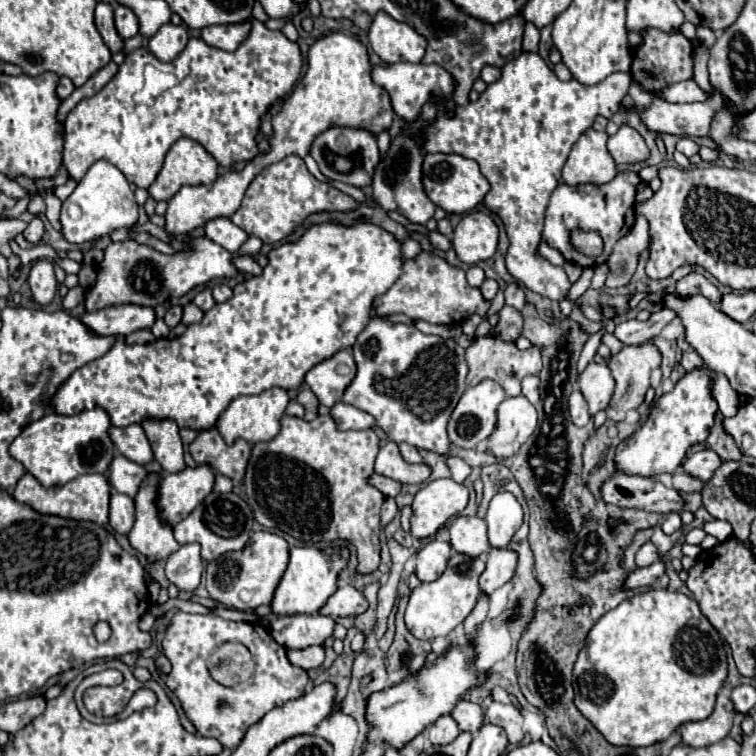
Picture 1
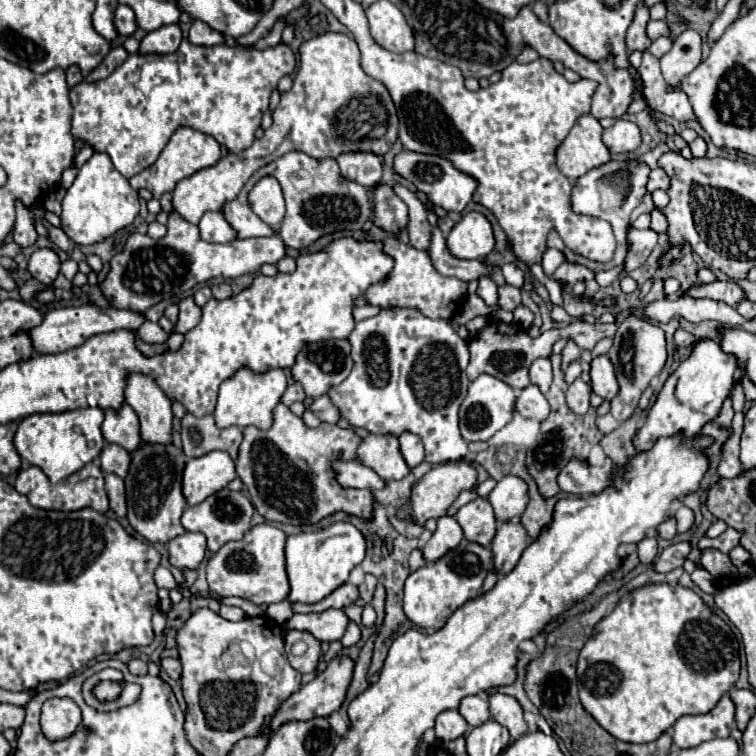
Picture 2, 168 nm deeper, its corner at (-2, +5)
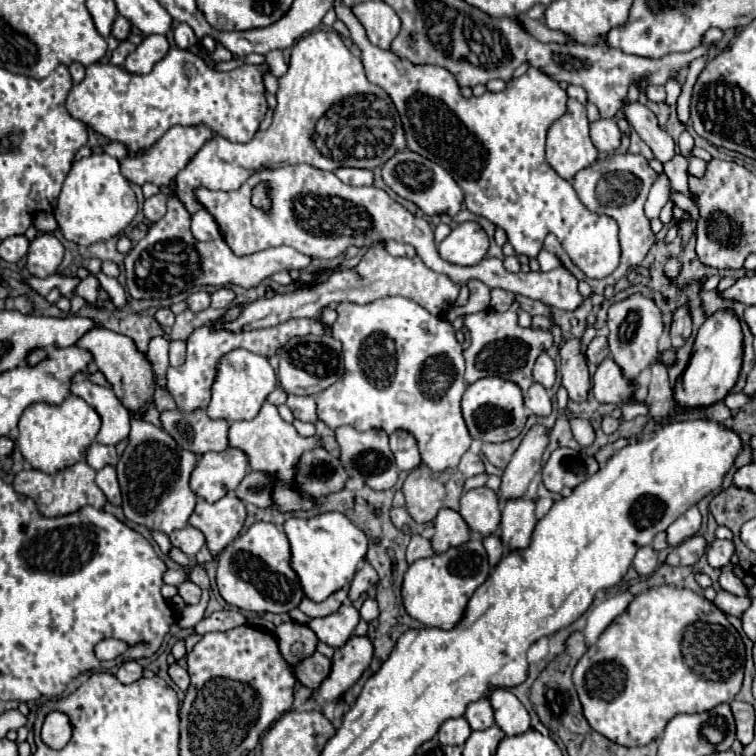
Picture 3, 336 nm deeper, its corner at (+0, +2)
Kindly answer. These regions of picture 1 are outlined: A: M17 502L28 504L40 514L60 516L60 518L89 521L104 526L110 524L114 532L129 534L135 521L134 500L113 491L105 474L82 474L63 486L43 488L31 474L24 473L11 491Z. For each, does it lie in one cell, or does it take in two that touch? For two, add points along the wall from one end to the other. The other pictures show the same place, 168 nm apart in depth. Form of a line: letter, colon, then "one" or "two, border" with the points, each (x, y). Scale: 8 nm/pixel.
A: two, border (113, 491), (108, 502), (109, 523)

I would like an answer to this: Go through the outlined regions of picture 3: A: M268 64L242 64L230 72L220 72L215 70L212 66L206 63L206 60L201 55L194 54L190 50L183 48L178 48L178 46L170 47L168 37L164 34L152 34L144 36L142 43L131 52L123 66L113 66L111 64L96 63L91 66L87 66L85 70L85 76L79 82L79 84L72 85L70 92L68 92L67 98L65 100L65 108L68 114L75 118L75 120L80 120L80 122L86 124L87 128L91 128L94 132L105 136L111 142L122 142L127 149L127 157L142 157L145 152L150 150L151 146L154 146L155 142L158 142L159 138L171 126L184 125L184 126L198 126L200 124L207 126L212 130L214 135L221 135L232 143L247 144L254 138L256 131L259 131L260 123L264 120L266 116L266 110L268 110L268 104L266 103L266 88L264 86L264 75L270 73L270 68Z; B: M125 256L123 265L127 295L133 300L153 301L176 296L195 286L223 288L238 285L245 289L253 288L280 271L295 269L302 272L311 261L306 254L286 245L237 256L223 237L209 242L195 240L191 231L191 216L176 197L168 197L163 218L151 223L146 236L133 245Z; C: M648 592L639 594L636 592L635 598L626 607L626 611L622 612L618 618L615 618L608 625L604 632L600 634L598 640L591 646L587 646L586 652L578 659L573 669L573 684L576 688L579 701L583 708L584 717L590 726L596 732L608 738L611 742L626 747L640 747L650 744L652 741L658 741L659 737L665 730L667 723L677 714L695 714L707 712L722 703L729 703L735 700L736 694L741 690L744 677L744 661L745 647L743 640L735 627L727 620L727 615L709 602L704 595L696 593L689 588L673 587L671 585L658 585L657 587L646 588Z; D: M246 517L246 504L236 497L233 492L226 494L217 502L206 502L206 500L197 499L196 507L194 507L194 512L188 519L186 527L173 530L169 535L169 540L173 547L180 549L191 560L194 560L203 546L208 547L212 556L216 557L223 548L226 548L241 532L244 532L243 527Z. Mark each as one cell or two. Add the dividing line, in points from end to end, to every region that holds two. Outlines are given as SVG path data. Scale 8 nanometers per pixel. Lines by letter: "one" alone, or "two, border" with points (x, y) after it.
A: two, border (171, 48), (147, 73), (130, 72), (123, 66)
B: one
C: one
D: two, border (187, 525), (192, 525), (204, 536), (205, 545)

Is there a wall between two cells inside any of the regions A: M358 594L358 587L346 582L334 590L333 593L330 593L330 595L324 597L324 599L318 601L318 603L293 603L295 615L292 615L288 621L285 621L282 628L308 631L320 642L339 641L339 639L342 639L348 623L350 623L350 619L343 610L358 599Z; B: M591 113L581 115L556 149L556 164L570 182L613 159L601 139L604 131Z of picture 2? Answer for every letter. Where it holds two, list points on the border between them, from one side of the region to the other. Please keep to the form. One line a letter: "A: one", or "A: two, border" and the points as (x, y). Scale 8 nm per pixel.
A: two, border (342, 610), (340, 608), (327, 608), (322, 612), (295, 613)
B: one

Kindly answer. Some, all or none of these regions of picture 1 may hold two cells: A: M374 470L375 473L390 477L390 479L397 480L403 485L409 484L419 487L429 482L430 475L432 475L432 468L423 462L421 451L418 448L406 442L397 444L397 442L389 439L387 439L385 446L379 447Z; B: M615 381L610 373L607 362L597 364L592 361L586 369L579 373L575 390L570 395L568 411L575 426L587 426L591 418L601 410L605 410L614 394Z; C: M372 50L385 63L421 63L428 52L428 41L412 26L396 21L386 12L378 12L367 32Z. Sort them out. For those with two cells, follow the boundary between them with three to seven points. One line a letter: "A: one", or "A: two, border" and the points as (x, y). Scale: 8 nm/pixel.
A: two, border (399, 444), (400, 454), (408, 462), (417, 463), (422, 461)
B: two, border (576, 388), (585, 400), (591, 417)
C: one

